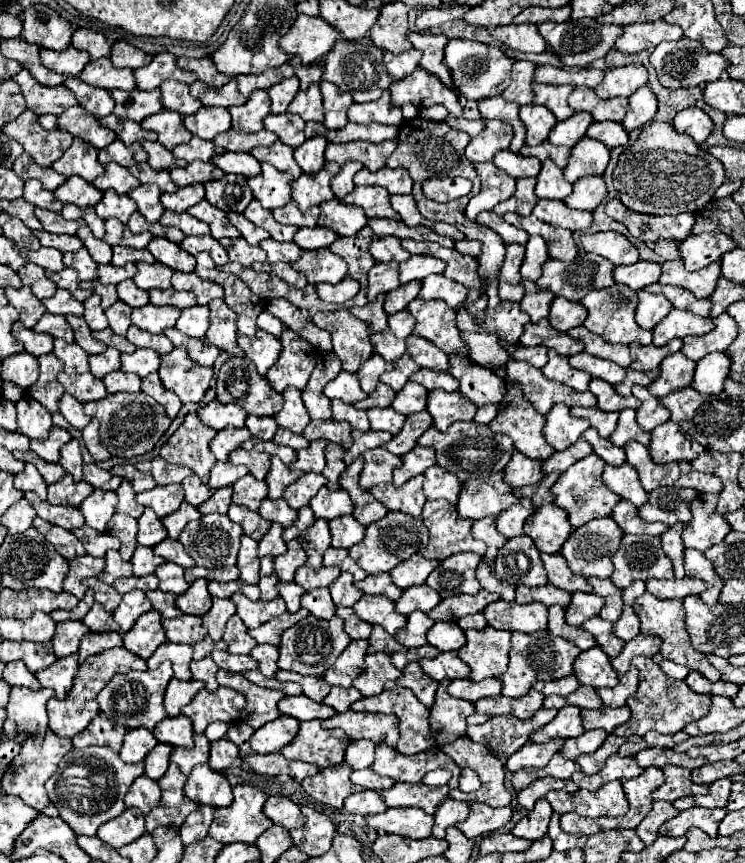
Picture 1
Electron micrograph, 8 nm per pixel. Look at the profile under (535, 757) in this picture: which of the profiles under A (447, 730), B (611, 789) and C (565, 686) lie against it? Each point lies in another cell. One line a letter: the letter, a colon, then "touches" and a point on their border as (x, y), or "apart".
A: apart
B: apart
C: apart

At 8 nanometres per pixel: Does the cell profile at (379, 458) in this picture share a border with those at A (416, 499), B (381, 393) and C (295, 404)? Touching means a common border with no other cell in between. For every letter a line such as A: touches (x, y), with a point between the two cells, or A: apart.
A: touches (380, 483)
B: apart
C: apart

